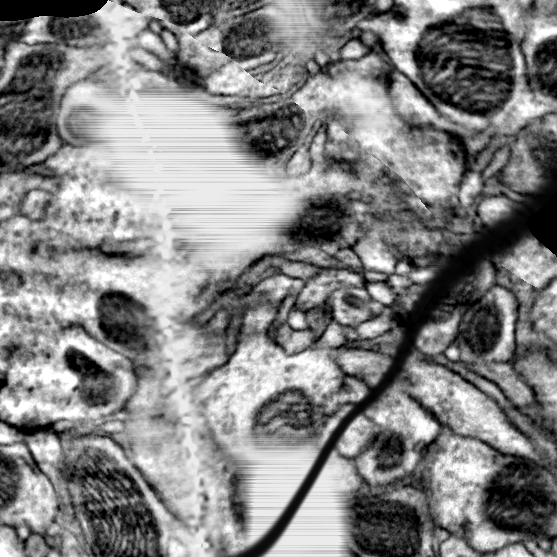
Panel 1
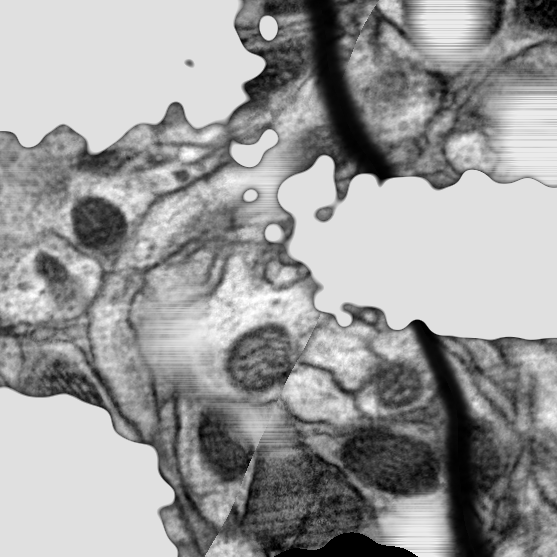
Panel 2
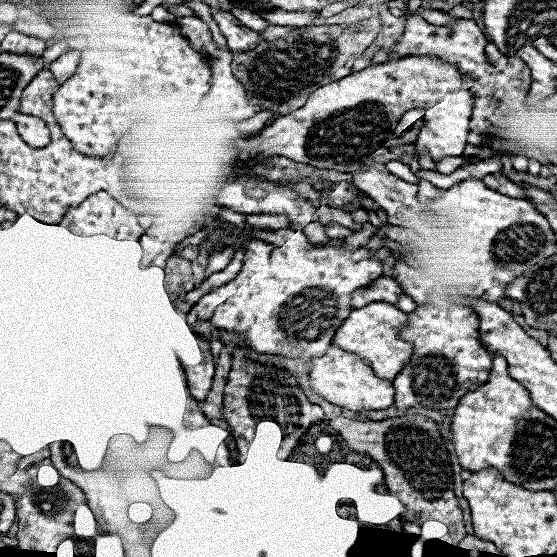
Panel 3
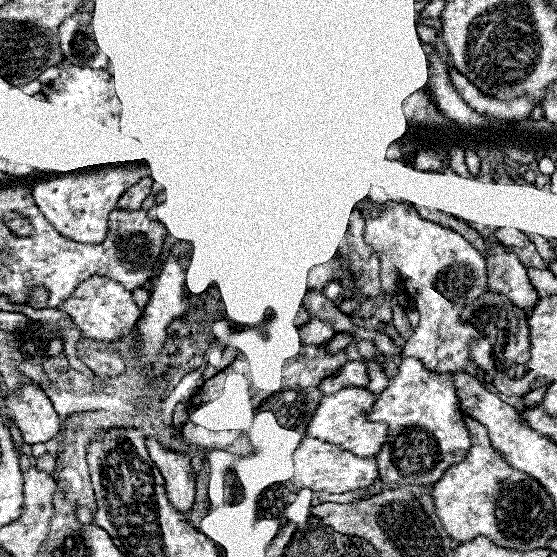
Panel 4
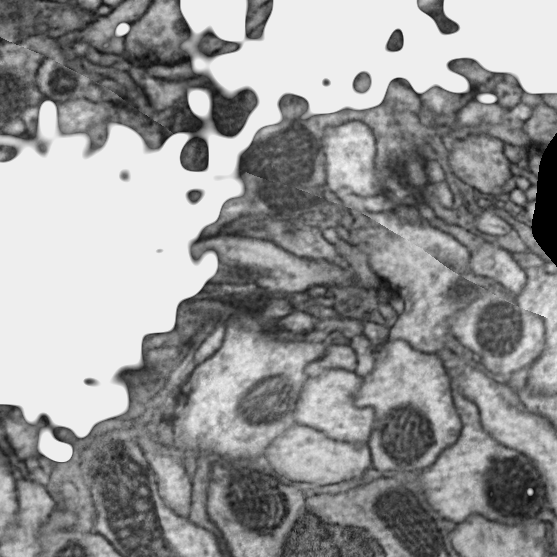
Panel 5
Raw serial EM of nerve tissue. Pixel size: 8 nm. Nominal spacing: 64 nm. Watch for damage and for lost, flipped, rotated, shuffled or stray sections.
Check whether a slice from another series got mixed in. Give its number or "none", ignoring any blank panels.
none

